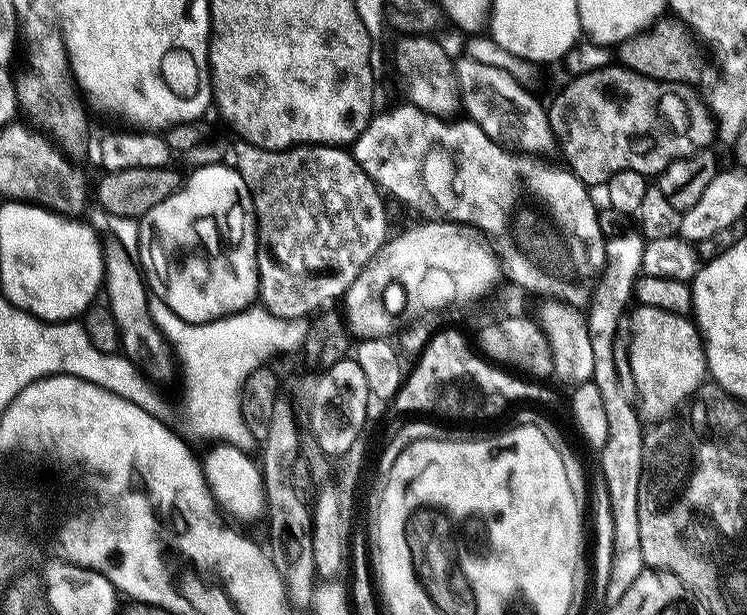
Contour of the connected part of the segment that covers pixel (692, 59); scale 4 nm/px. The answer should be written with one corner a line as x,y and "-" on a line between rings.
666,16
646,31
625,40
619,45
618,56
625,67
646,77
696,88
706,78
706,62
698,44
700,45
699,39
692,33
685,19
676,20

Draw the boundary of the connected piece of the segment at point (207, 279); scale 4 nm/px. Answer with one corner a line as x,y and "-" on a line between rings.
221,162
197,167
195,169
196,172
189,174
188,181
185,179
175,192
154,206
153,209
150,209
148,213
139,217
138,220
138,224
140,224
140,252
138,248
138,260
142,265
142,271
146,277
146,283
151,295
162,298
162,302
166,302
166,306
170,306
170,310
174,310
174,314
178,314
178,318
182,318
186,322
205,324
211,320
221,320
224,316
232,316
236,312
243,312
245,308
253,307
260,291
260,275
256,265
258,225
256,223
256,212
252,208
252,196
248,193
246,182
239,172
236,171
235,167
228,165
227,168
226,165
227,163

